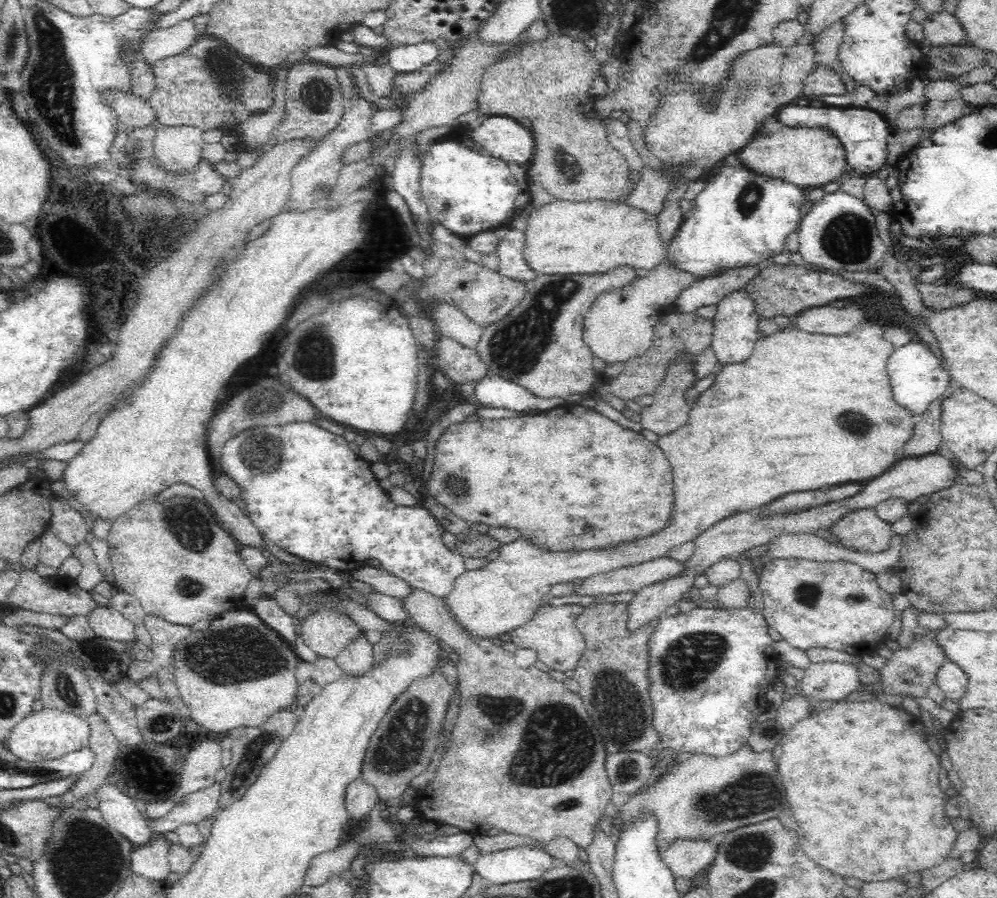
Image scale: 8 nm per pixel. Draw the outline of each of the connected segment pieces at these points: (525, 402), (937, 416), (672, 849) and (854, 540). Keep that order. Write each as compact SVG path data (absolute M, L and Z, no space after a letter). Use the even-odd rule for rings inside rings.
M486 374L481 380L476 381L476 399L480 406L492 405L504 409L538 409L548 411L563 404L560 397L540 397L536 392L512 377Z
M951 384L946 391L938 396L922 415L921 420L914 425L912 437L904 444L901 455L922 456L922 454L936 453L943 444L940 431L944 400L955 394L956 386Z
M680 836L670 840L664 849L664 861L672 866L676 877L693 878L713 864L720 854L718 842L709 838Z
M864 506L863 508L845 510L828 528L841 544L853 546L856 550L880 552L880 550L886 550L890 546L892 537L895 535L892 532L891 524L878 517L875 507Z

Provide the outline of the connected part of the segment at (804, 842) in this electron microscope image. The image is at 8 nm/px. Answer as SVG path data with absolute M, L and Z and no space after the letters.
M878 700L838 701L816 715L810 715L797 722L781 740L782 754L778 761L777 774L781 776L786 791L787 804L791 808L798 824L797 833L804 853L818 865L832 869L842 877L856 877L865 882L898 879L909 872L920 872L927 867L942 863L947 857L957 831L947 820L944 811L945 797L940 788L940 759L927 743L927 733L919 717L905 711L902 707L892 706Z

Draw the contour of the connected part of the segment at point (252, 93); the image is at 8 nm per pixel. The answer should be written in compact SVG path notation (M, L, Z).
M203 34L200 37L200 40L198 40L194 46L188 48L188 50L185 50L184 52L174 56L169 56L168 58L162 58L162 60L157 60L154 63L155 87L151 92L148 101L151 104L151 107L155 110L155 116L162 126L168 126L168 128L170 128L170 126L196 125L197 127L199 126L206 131L211 129L218 129L224 122L230 122L231 126L229 128L237 128L242 121L247 120L247 117L251 113L254 113L255 111L260 112L273 104L273 88L272 86L268 85L268 79L270 78L270 75L257 72L254 70L254 67L248 66L248 64L250 64L249 62L244 62L242 58L238 58L238 55L234 56L234 54L232 54L228 48L222 48L222 46L224 46L222 41Z

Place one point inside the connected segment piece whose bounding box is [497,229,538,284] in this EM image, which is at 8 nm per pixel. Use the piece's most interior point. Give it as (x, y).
(512, 265)

